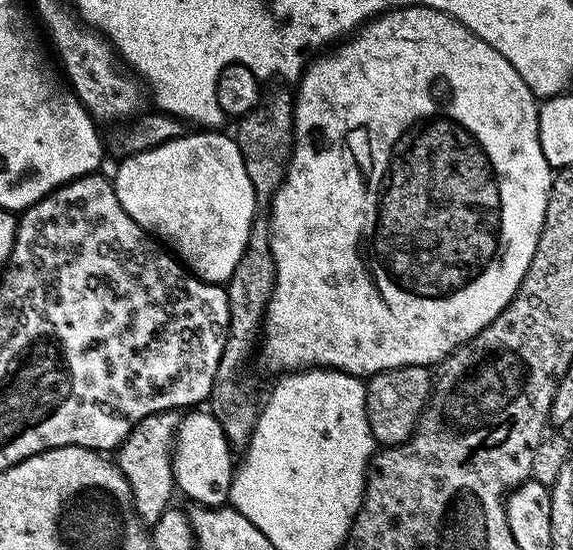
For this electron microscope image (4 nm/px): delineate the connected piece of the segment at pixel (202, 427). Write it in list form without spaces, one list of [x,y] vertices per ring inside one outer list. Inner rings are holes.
[[[194,409],[178,424],[178,433],[172,448],[174,485],[194,503],[203,503],[207,509],[221,508],[229,500],[235,468],[230,468],[232,444],[226,439],[222,426],[206,409]]]

